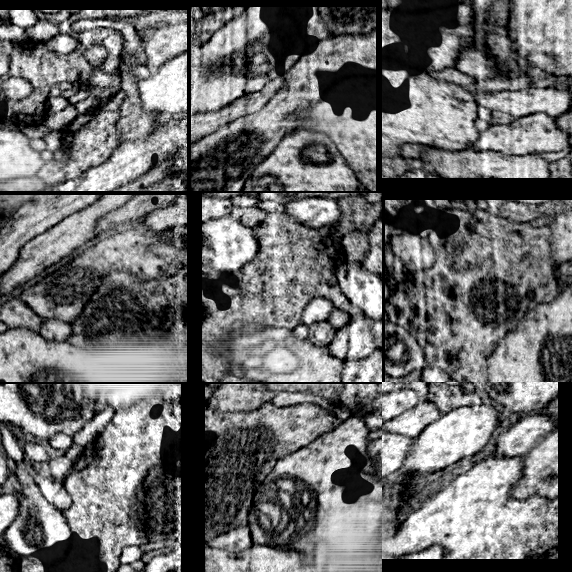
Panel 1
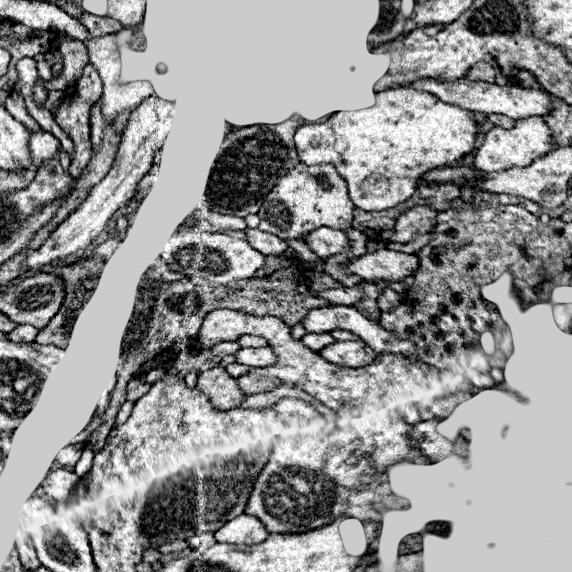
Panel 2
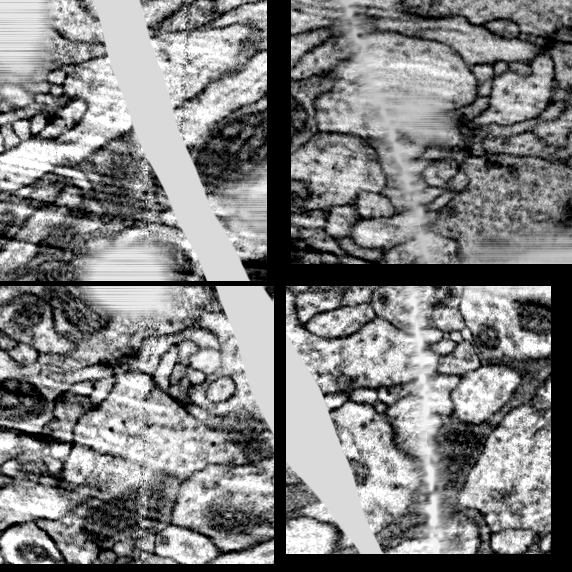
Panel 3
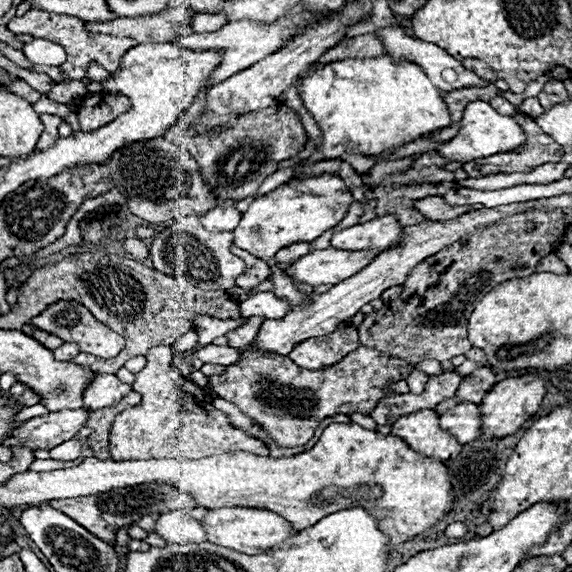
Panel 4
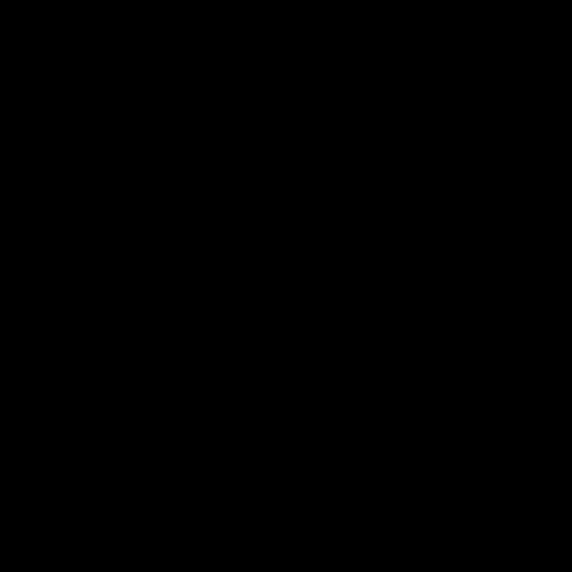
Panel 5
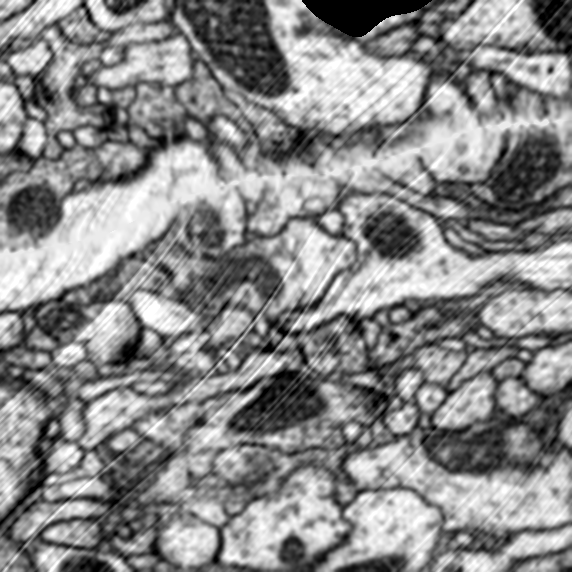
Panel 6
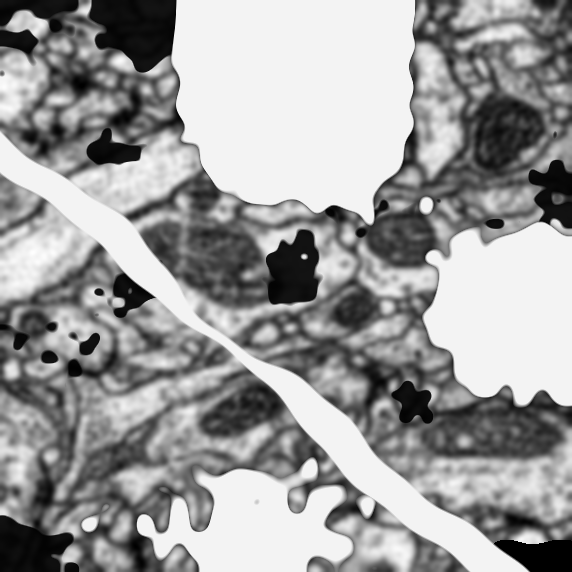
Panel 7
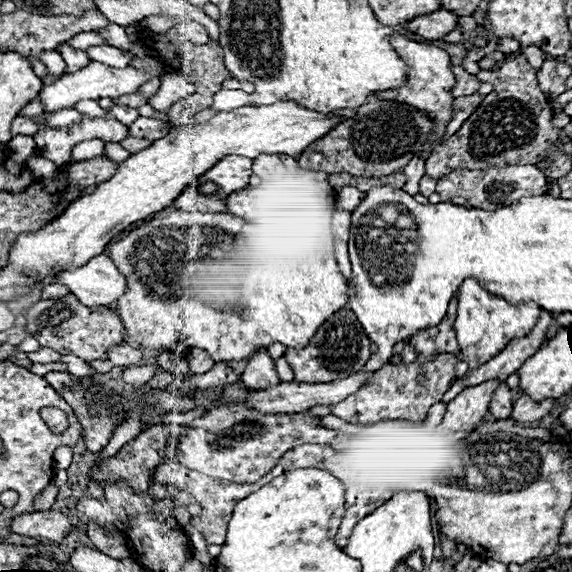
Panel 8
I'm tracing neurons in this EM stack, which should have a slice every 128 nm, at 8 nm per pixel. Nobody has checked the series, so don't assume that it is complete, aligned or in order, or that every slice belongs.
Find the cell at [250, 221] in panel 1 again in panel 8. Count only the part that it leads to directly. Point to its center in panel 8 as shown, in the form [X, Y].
[341, 221]

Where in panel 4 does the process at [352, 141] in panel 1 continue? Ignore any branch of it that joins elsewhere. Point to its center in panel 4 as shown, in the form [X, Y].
[367, 105]

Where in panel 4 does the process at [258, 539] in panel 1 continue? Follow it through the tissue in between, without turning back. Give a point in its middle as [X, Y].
[350, 467]

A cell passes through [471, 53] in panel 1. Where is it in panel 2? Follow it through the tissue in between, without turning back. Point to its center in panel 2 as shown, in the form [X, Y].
[482, 73]

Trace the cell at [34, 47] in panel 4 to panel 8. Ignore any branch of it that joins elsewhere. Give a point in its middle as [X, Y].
[54, 62]

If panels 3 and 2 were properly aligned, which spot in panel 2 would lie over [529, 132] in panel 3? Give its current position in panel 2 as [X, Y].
[521, 179]

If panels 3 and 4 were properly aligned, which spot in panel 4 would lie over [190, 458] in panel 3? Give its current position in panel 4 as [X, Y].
[229, 444]

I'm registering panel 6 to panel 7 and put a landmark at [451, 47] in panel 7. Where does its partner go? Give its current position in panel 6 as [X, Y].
[462, 63]

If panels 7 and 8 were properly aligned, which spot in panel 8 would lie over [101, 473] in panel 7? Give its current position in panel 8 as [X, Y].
[103, 457]

